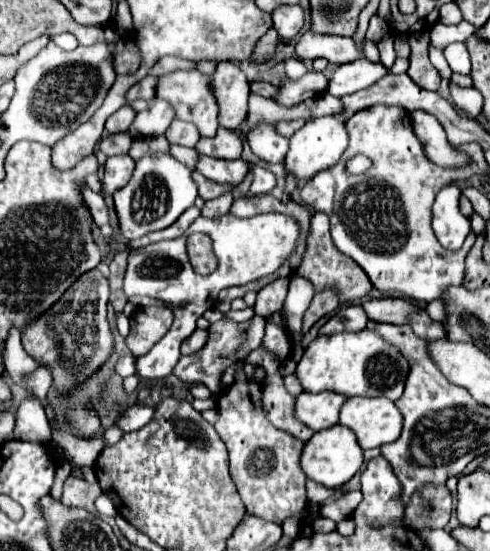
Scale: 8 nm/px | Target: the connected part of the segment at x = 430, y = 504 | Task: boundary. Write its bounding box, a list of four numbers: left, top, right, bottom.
[406,483,452,529]

